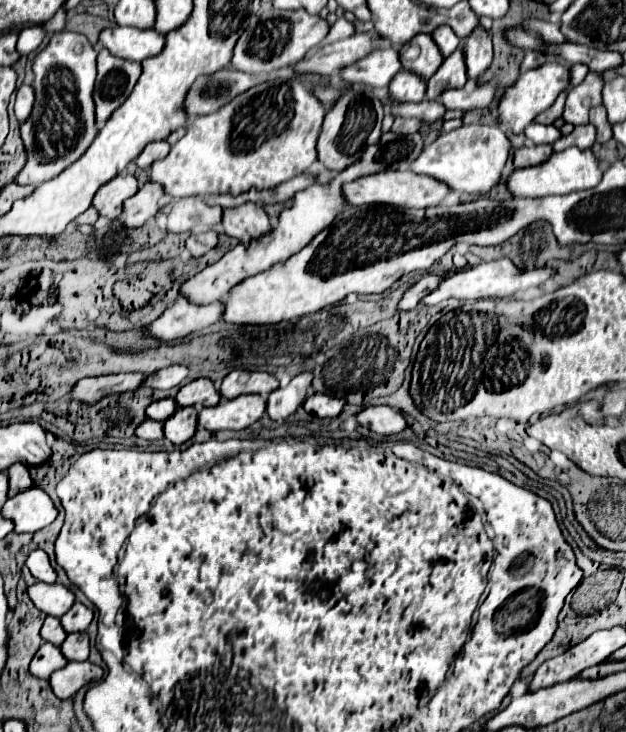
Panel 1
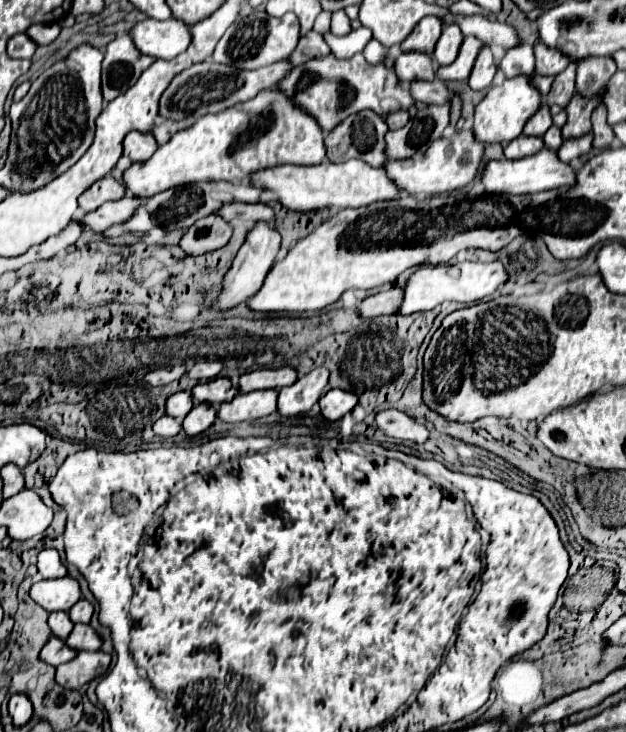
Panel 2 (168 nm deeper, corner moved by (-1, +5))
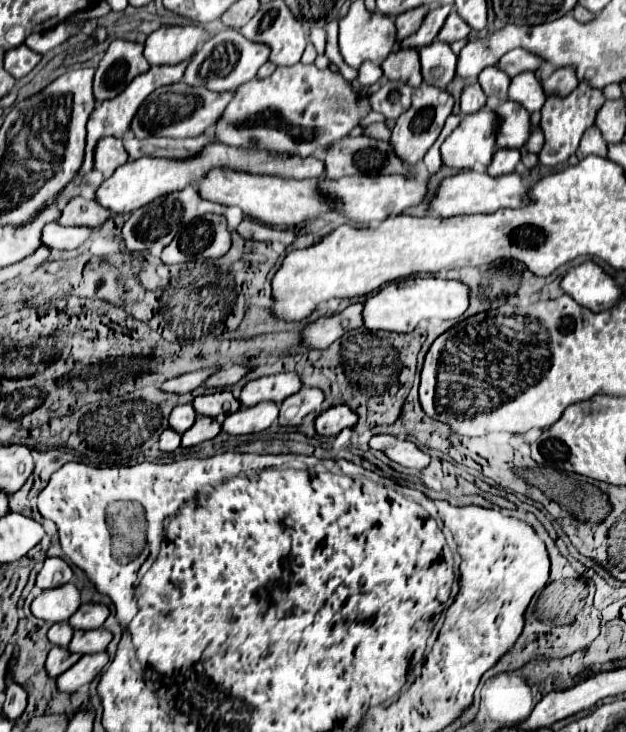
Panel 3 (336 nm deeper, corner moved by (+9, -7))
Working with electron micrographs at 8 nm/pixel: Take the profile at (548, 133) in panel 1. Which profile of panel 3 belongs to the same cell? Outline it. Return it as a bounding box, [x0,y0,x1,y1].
[494,99,530,149]

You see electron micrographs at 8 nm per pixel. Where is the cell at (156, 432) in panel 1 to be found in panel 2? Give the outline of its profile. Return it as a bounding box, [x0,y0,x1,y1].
[152,415,182,437]

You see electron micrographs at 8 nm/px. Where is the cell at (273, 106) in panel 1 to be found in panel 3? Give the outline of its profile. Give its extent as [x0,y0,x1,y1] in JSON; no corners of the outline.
[94,141,324,213]

